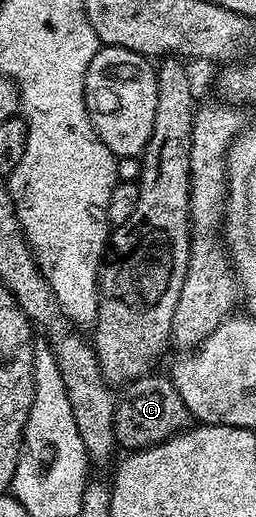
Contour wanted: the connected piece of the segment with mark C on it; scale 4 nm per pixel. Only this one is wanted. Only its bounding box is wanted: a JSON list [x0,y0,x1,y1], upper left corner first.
[114,372,190,451]

